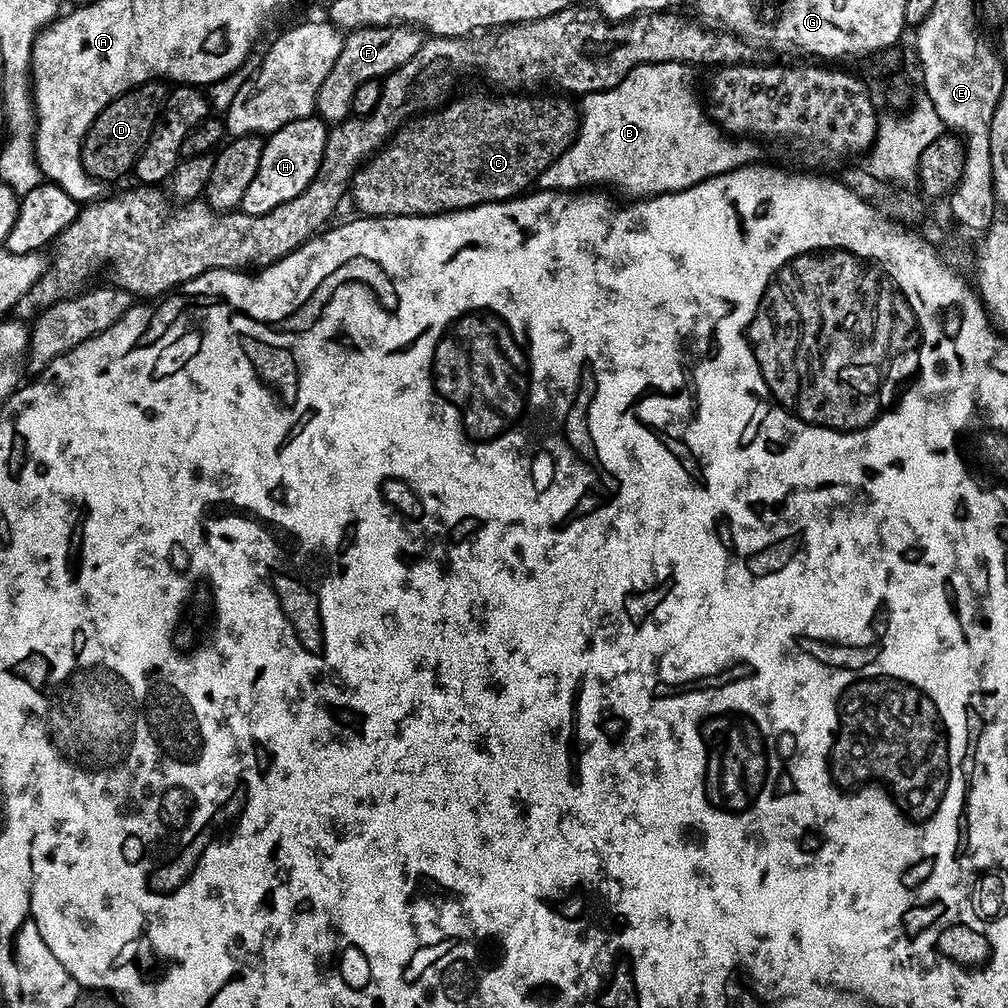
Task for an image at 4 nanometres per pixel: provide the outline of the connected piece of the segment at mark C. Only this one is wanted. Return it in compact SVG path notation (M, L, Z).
M496 94L500 96L464 96L461 100L453 99L451 102L443 105L439 110L433 110L427 114L417 115L415 118L408 121L407 124L404 125L403 128L400 129L399 132L396 133L395 136L392 137L391 140L388 141L387 144L384 145L383 148L380 149L379 152L376 153L375 156L372 156L366 163L360 165L359 168L356 169L356 173L354 174L354 178L352 179L352 187L350 189L350 200L353 200L356 203L357 213L363 214L365 216L434 216L438 212L457 212L460 208L473 208L474 206L478 206L479 204L489 204L490 202L494 202L495 200L511 200L512 197L521 195L525 190L531 189L533 187L532 184L541 179L542 173L546 171L548 167L559 156L567 150L568 145L572 143L576 129L578 127L578 108L571 104L573 101L571 99L565 98L560 94L548 94L552 96L540 96L544 94L536 94L536 96L531 100L531 95L528 94Z

